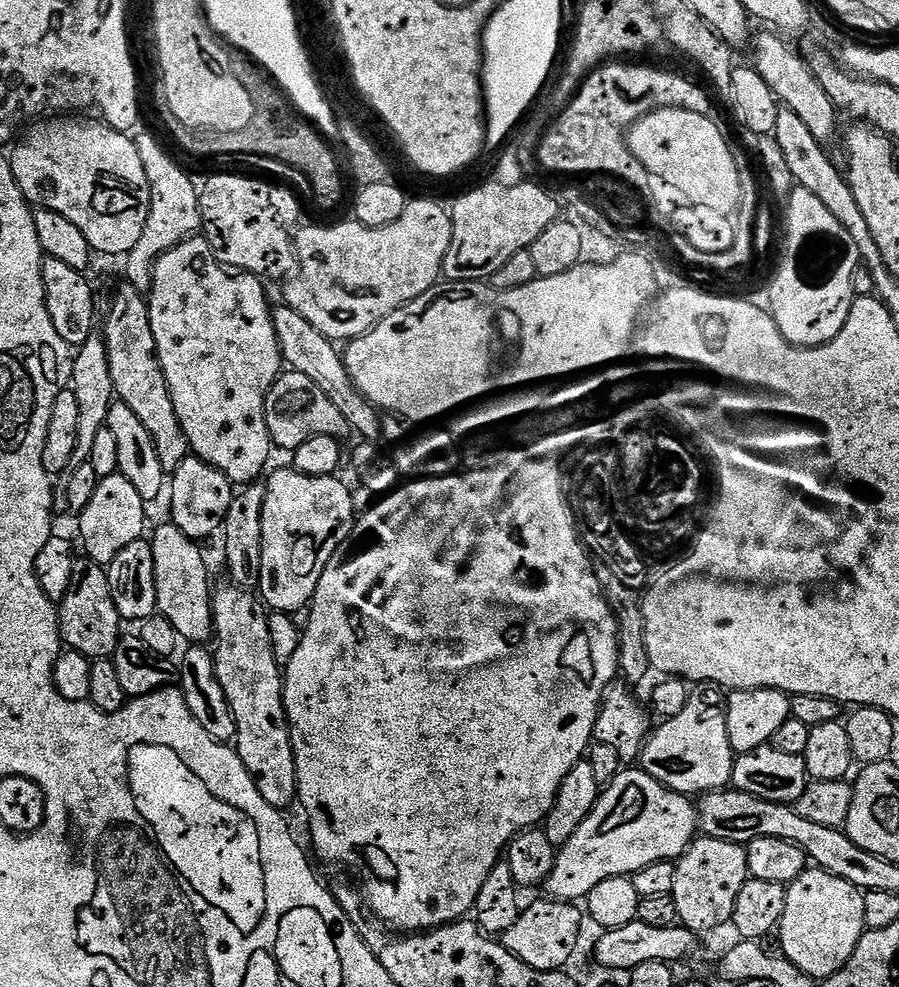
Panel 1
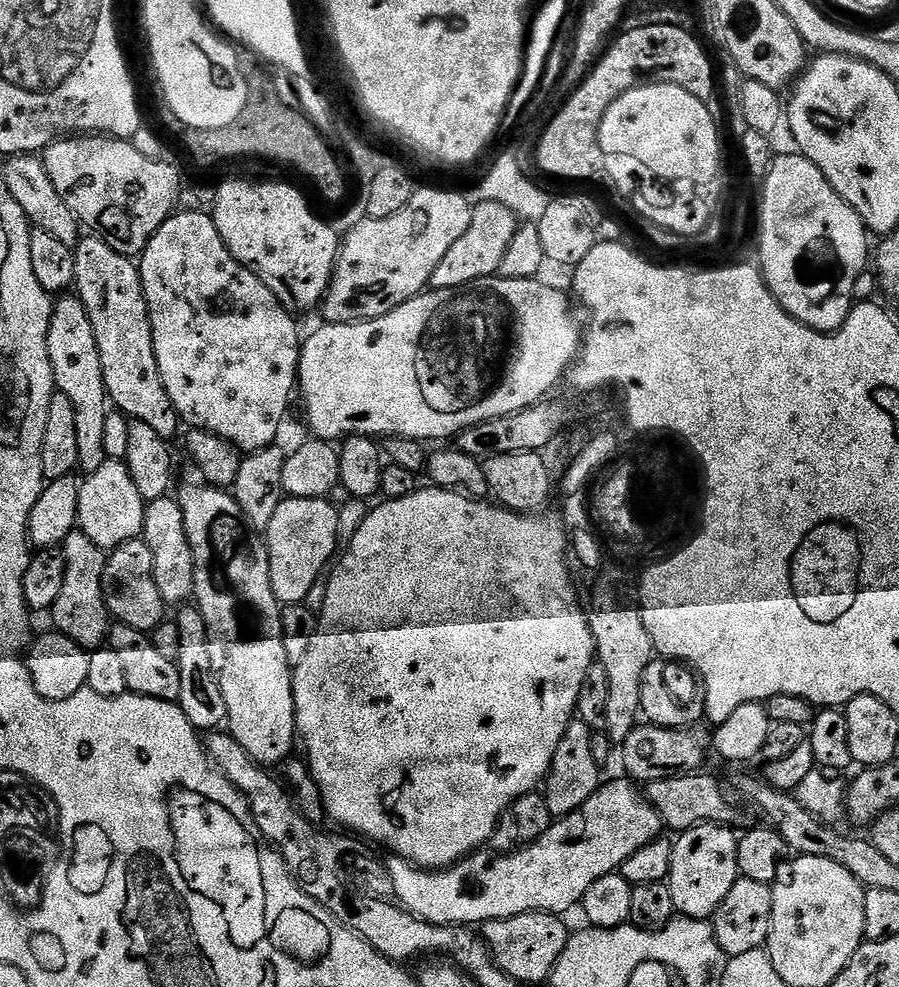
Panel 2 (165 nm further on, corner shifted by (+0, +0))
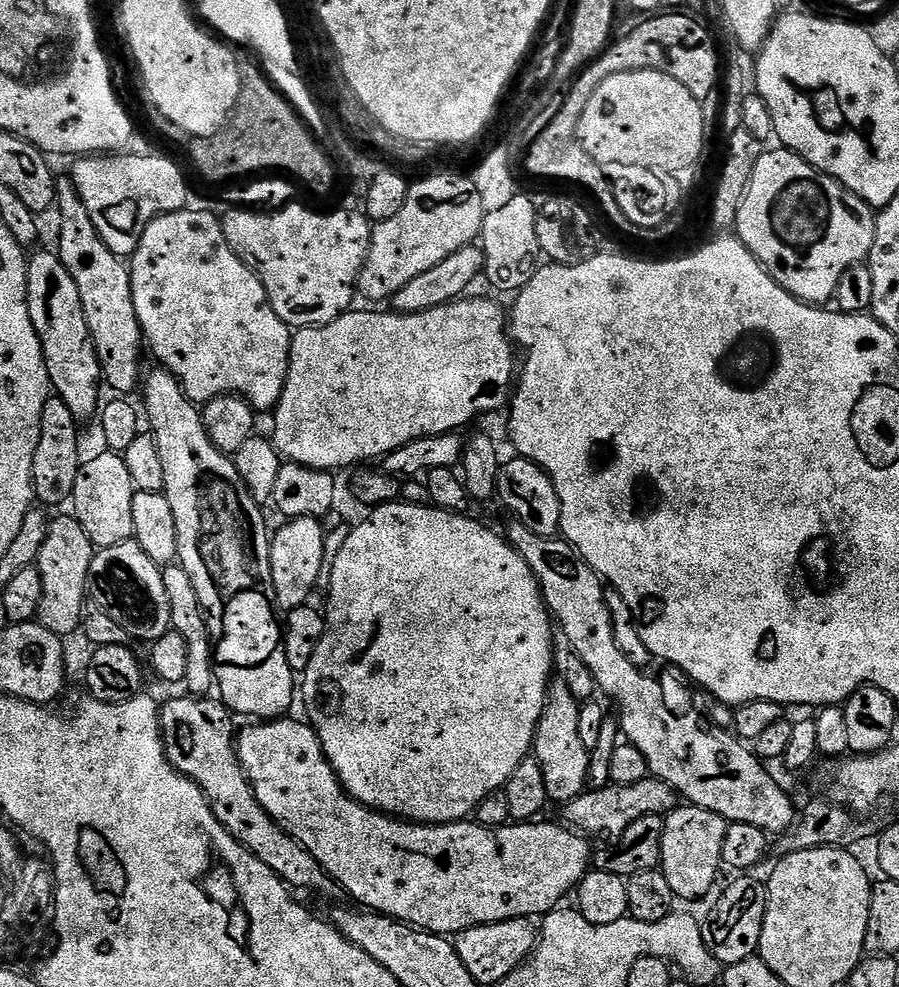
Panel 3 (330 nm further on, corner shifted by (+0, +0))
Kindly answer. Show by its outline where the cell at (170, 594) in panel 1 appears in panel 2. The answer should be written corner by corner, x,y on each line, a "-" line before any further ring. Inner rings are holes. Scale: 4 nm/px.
166,495
160,500
153,500
144,510
144,544
150,546
154,558
154,582
158,582
158,594
162,594
165,605
183,605
193,599
194,562
192,547
186,538
184,511
180,508
179,499

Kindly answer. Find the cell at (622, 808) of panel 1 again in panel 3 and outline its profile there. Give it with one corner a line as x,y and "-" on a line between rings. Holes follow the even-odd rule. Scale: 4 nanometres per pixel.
277,718
267,722
252,722
248,729
239,733
236,742
236,753
240,755
240,764
244,768
248,781
252,784
254,794
258,802
270,814
275,824
281,824
290,835
326,869
329,876
336,881
341,889
344,888
357,900
357,905
365,909
378,912
382,916
391,916
393,920
403,920
406,924
412,924
415,928
423,928
425,932
437,932
439,936
451,937
457,932
464,932
467,928
473,928
479,924
493,924
503,920
518,920
521,918
540,918
553,911
561,903
564,895
571,893
580,883
584,873
589,871
594,860
594,848
591,848
589,837
573,830
571,827
560,824
540,824
541,822
509,822
499,826
489,826
475,822
457,822
454,824
418,824
411,820
402,820
395,816
389,816
383,812
375,811
364,804
357,802
348,794
348,791
340,785
336,771
326,758
322,742
311,724
300,720
288,720
289,718

